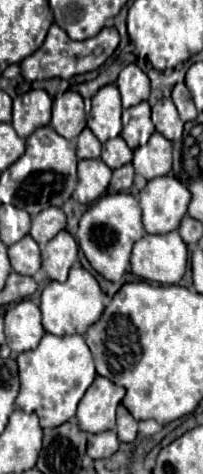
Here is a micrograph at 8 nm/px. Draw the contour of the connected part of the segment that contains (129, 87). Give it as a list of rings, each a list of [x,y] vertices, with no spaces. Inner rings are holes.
[[[129,64],[121,70],[121,74],[117,78],[117,88],[123,98],[123,108],[135,106],[149,98],[149,78],[135,64]]]

